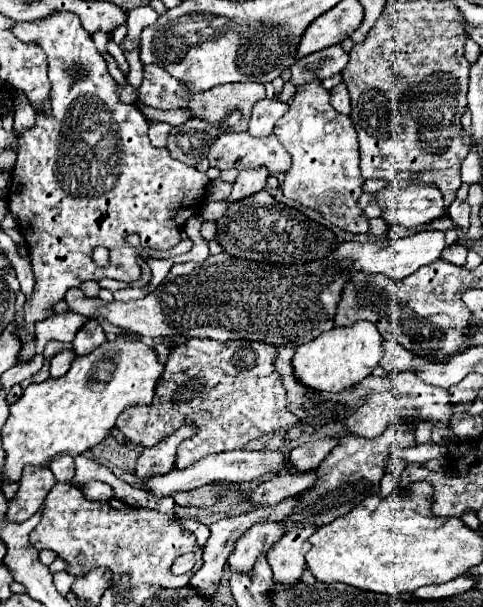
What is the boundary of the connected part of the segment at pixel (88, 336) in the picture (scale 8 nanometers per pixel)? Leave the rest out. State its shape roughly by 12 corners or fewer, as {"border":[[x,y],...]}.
{"border":[[91,320],[73,340],[77,356],[105,342],[103,328]]}

